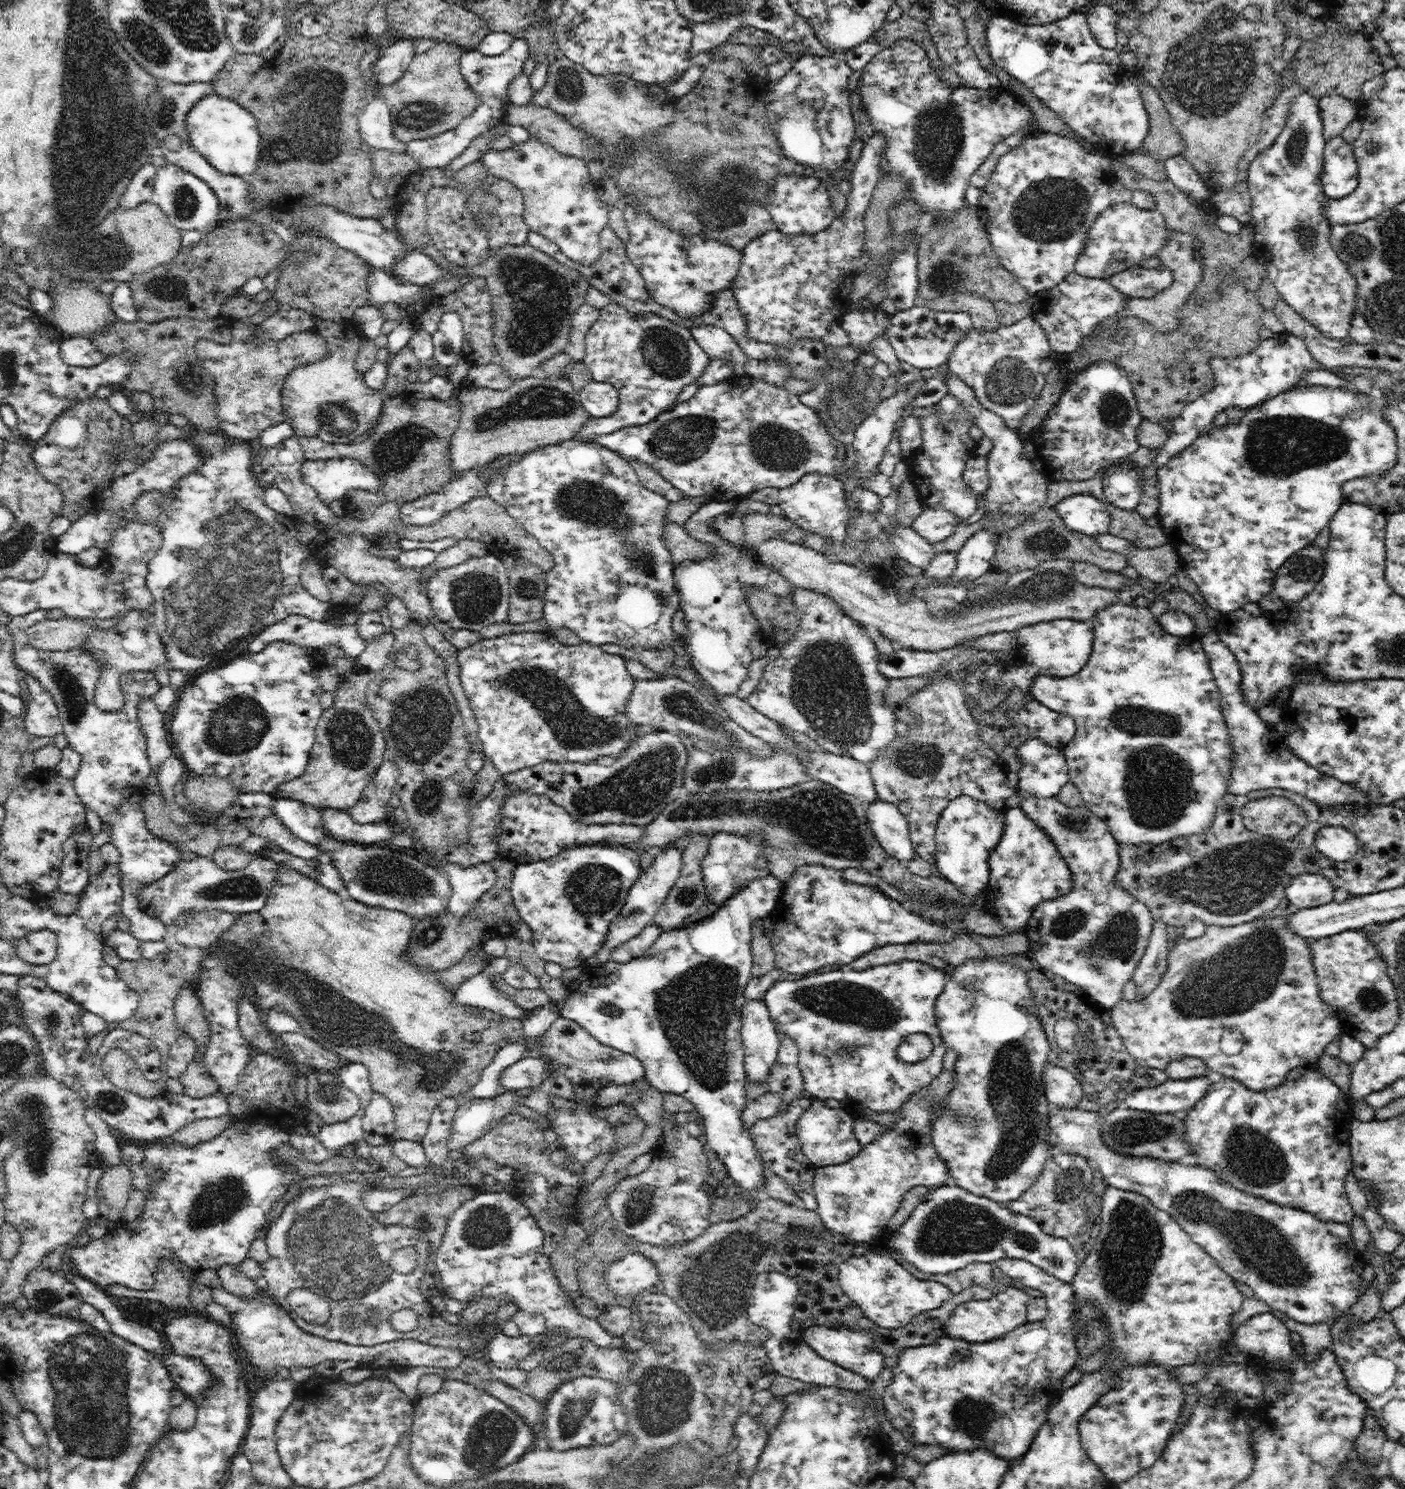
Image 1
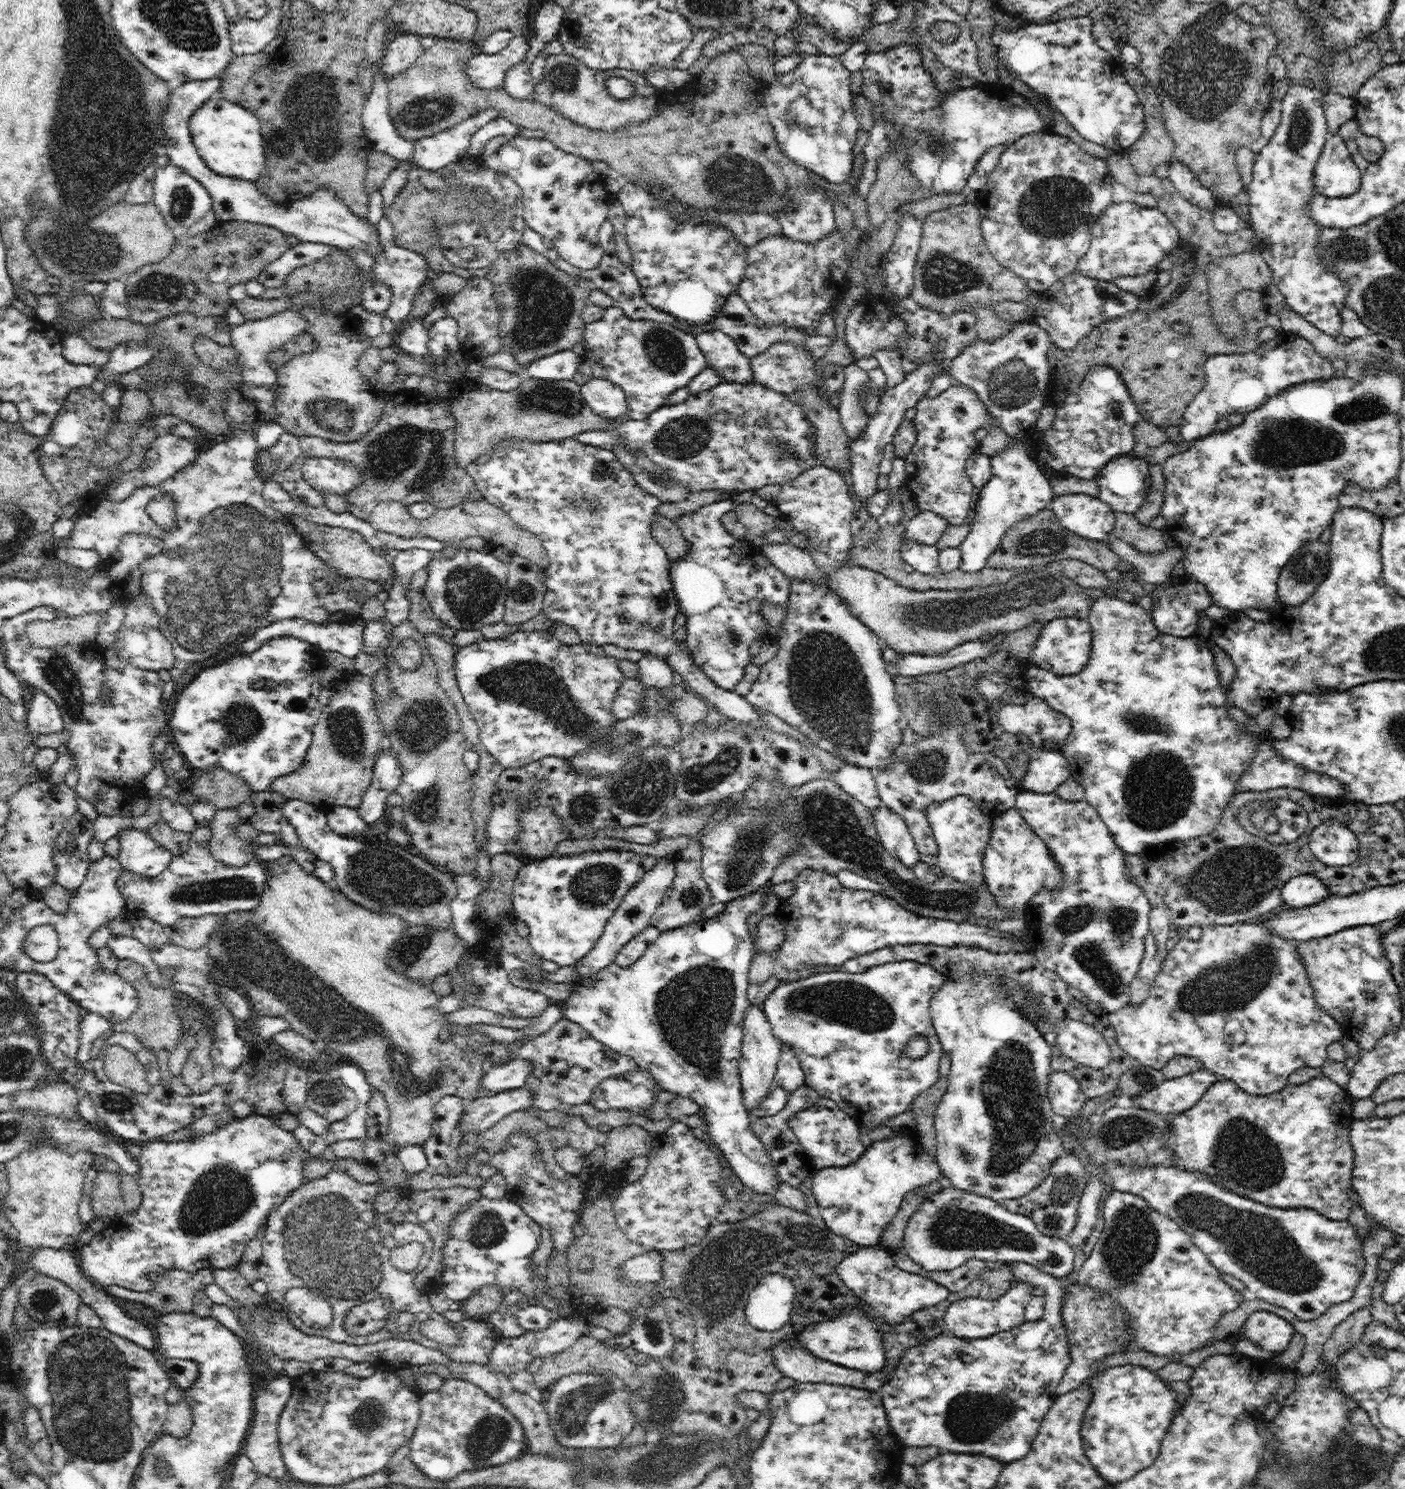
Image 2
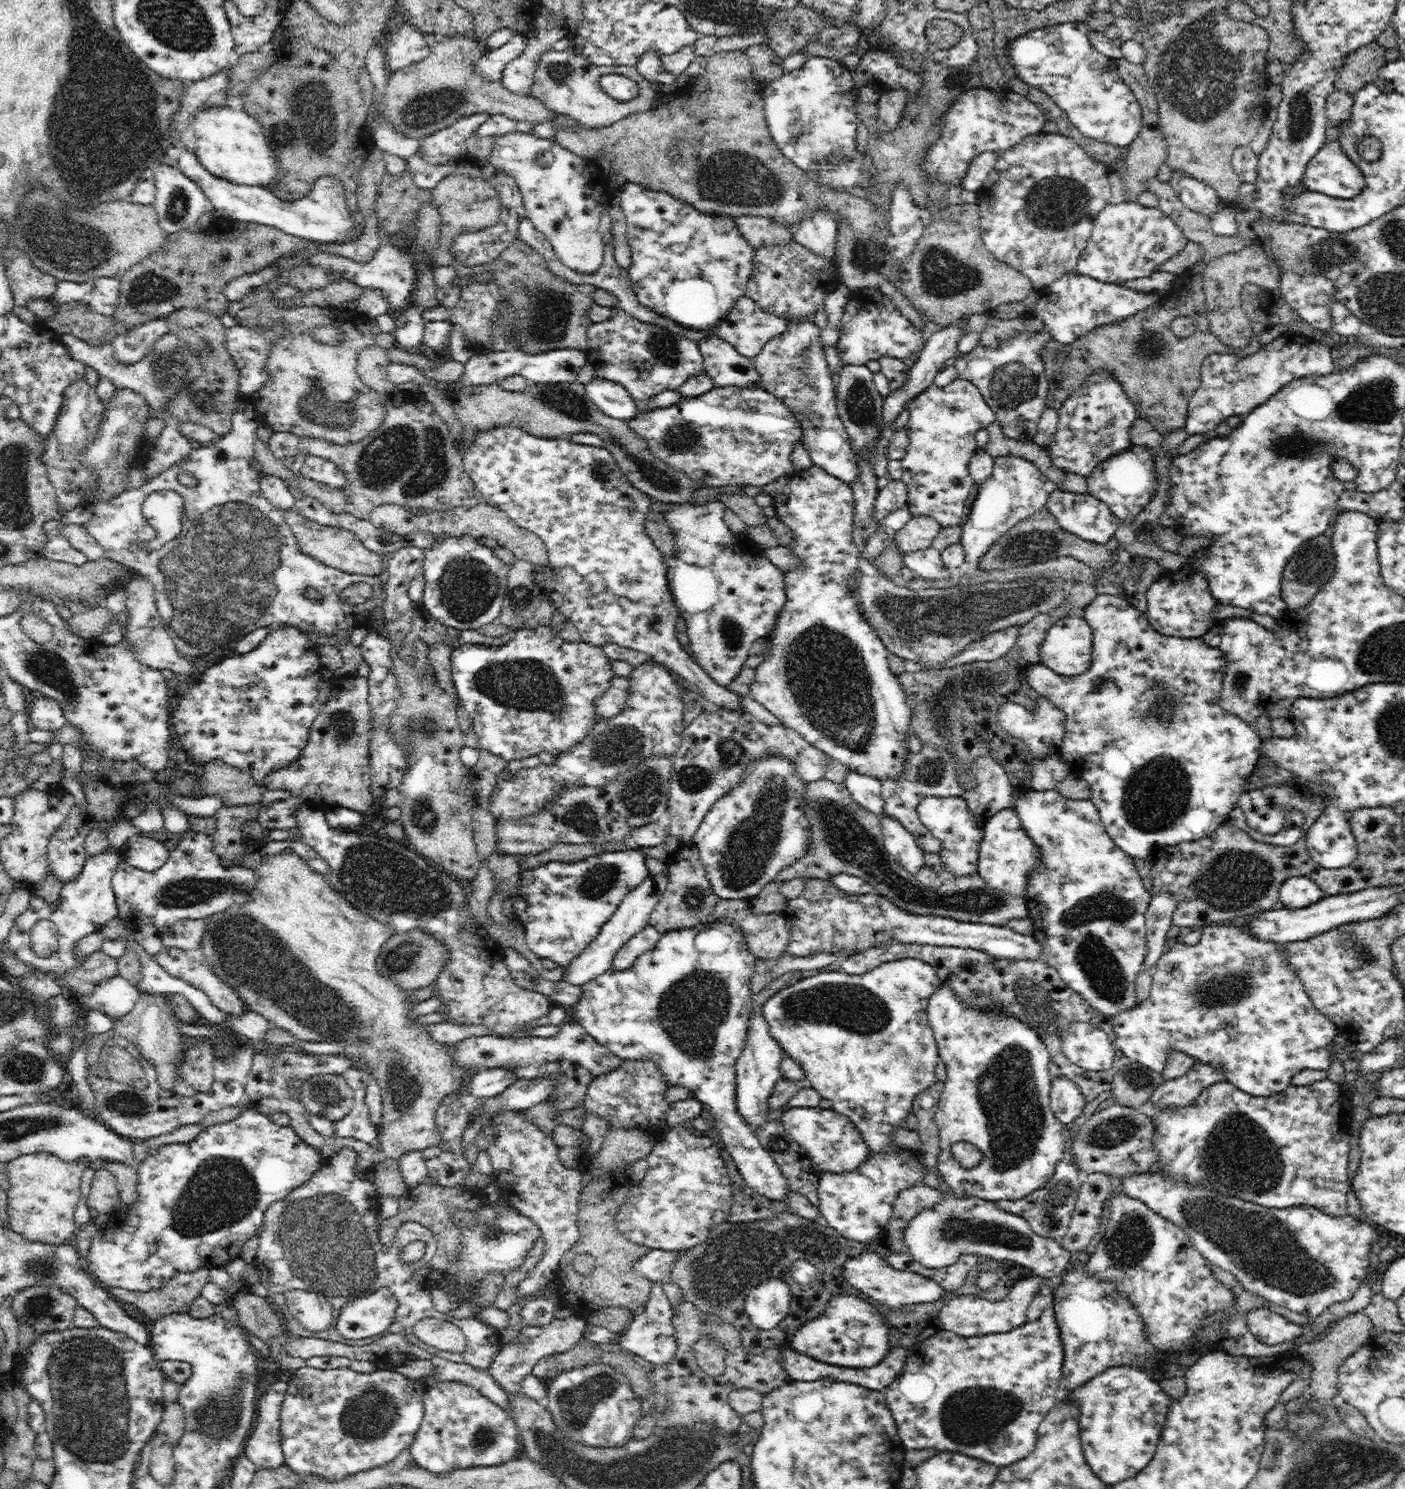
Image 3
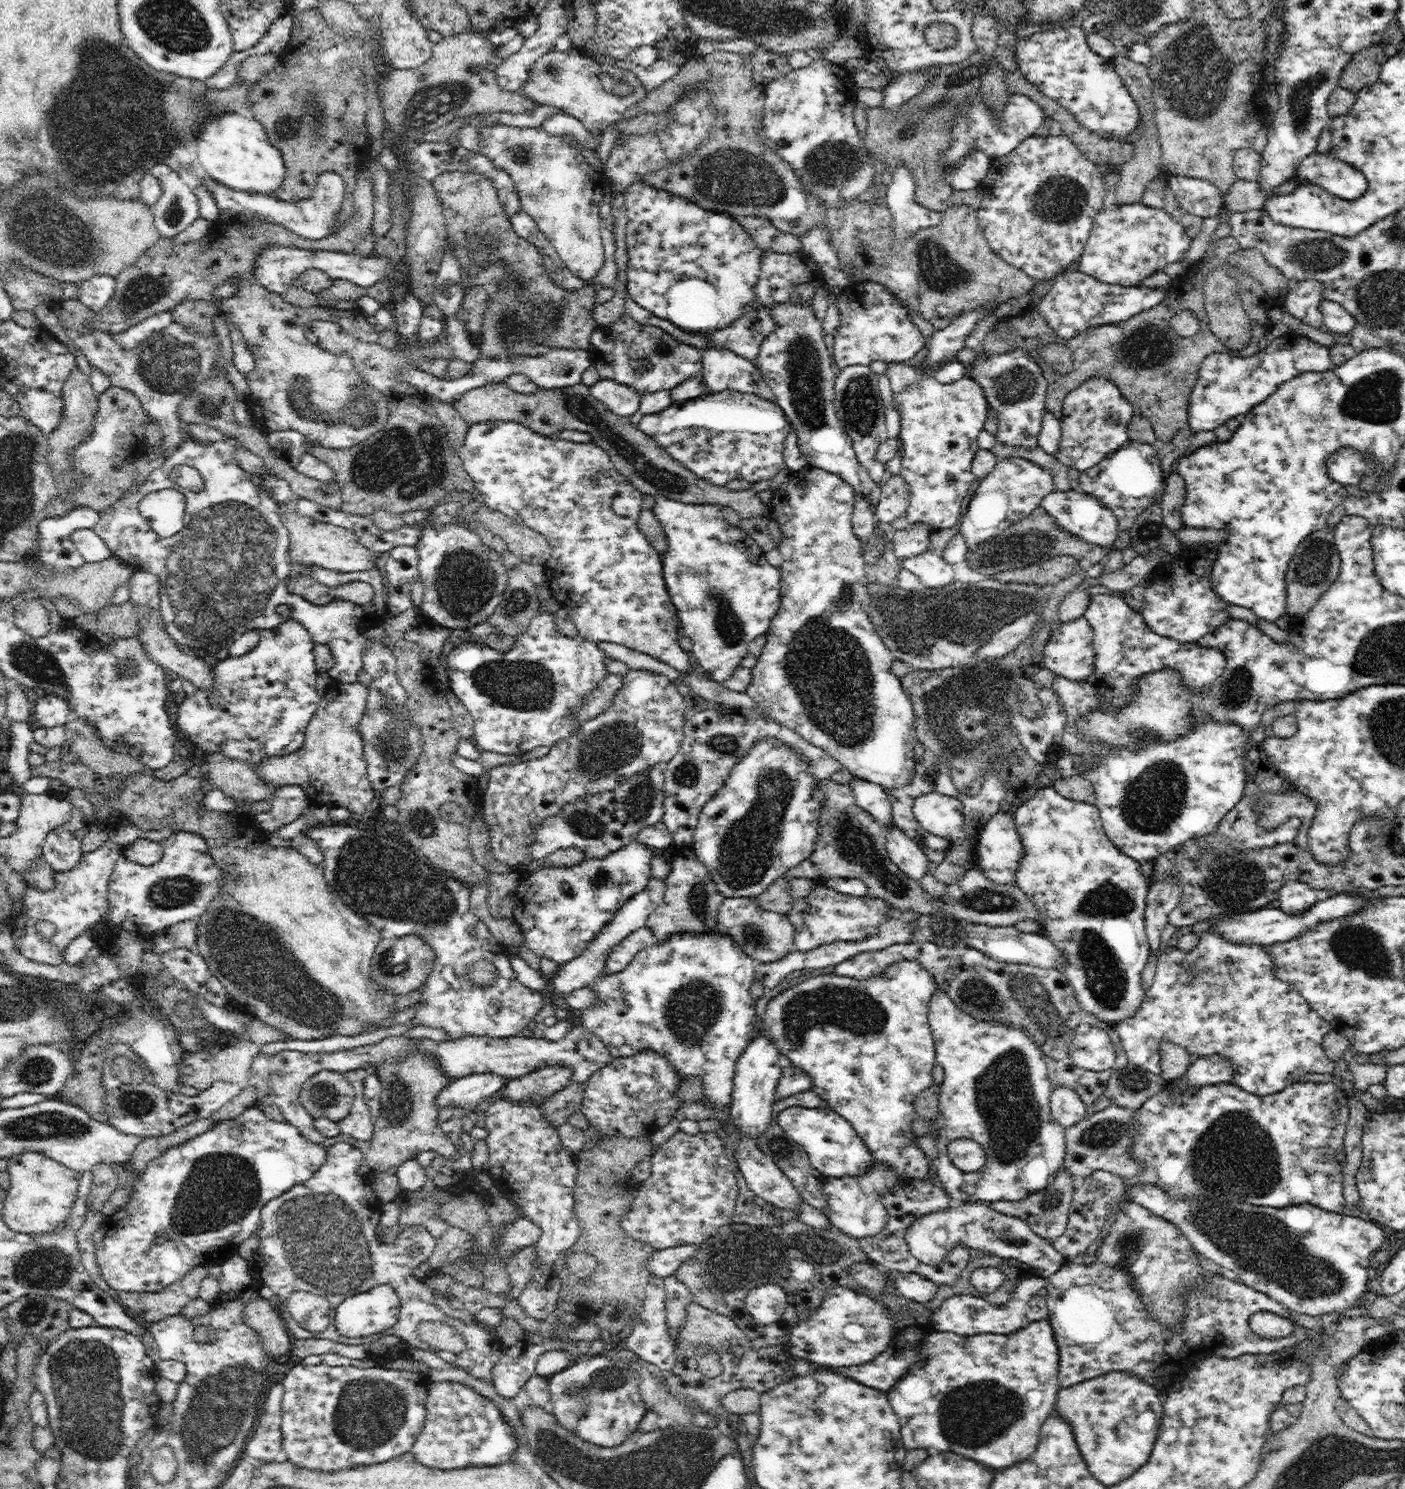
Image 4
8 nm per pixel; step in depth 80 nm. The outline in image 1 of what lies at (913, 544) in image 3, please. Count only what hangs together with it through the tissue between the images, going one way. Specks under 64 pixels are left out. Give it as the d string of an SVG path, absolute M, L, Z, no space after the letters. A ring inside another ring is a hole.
M924 506L918 518L911 526L920 537L926 538L931 545L952 536L954 528L959 524L956 515L946 509Z

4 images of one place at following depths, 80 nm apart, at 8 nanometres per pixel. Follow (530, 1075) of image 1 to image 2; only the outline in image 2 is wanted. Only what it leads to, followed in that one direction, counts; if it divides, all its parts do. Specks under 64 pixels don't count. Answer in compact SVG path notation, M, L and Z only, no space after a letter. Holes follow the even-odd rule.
M518 1058L504 1065L486 1067L481 1081L482 1095L495 1095L503 1091L528 1087L527 1081L533 1067L530 1062Z

